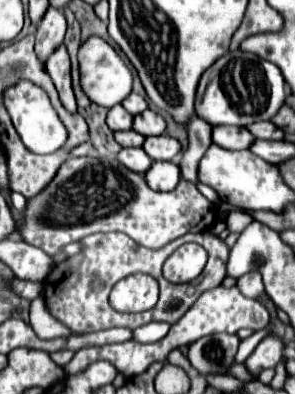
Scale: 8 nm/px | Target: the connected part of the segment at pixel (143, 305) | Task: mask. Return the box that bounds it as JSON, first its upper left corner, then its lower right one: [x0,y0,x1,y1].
[109,273,158,311]

